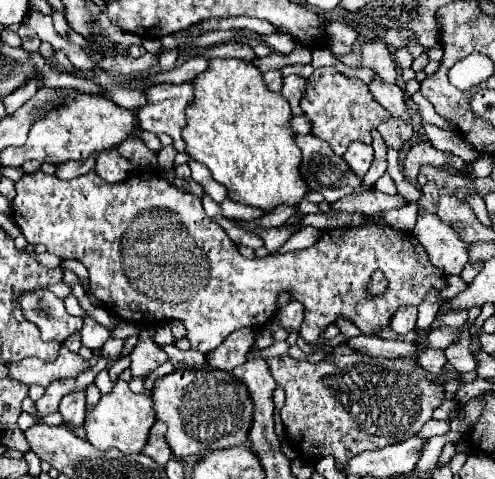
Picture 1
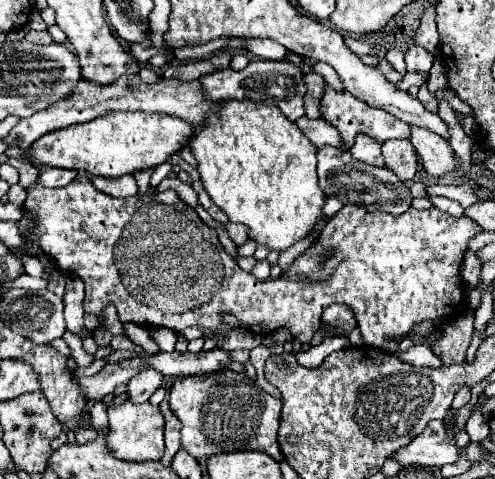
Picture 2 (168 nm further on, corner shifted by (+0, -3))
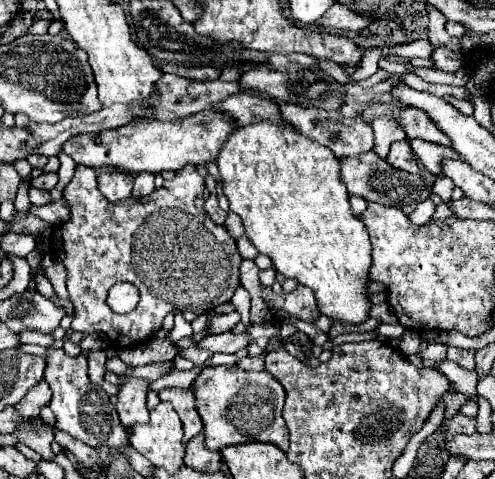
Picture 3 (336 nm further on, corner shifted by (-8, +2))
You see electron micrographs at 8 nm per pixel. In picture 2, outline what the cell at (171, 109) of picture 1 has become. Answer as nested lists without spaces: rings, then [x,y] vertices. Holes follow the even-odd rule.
[[[252,61],[246,69],[242,71],[234,71],[234,69],[222,69],[222,71],[214,71],[210,75],[200,77],[200,87],[202,87],[202,95],[206,99],[254,99],[254,101],[266,101],[266,103],[274,103],[280,107],[280,111],[290,119],[296,121],[298,117],[304,115],[304,103],[302,103],[302,95],[306,91],[304,81],[302,81],[302,71],[300,67],[292,65],[290,61]]]

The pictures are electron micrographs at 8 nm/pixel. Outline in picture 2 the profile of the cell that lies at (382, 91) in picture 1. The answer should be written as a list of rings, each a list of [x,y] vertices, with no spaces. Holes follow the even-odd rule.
[[[410,125],[410,129],[412,129],[410,143],[414,145],[416,153],[420,155],[428,175],[440,177],[448,171],[458,169],[458,163],[454,159],[454,151],[450,149],[448,141],[444,141],[440,135],[436,135],[428,129],[420,129],[416,125]]]

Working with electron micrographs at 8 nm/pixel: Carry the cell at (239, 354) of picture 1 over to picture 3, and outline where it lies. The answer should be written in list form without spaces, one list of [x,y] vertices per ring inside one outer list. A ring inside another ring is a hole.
[[[224,332],[224,334],[212,334],[204,338],[202,342],[198,342],[198,348],[206,348],[210,352],[238,352],[240,348],[246,348],[248,344],[250,344],[248,334]]]

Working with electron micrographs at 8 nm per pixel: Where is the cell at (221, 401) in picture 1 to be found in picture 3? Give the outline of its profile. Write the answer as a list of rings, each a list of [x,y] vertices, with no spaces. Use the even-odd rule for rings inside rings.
[[[238,366],[204,368],[194,380],[192,390],[196,394],[198,414],[204,422],[206,446],[210,450],[222,450],[224,446],[244,442],[268,442],[284,452],[288,450],[288,428],[282,418],[286,392],[266,370],[246,372]]]

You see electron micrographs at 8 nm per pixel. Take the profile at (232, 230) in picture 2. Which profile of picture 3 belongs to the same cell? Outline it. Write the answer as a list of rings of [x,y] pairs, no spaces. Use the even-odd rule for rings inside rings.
[[[228,212],[228,218],[224,222],[224,228],[234,236],[234,238],[240,238],[244,236],[244,226],[242,226],[242,220],[240,216],[236,216],[234,212]]]

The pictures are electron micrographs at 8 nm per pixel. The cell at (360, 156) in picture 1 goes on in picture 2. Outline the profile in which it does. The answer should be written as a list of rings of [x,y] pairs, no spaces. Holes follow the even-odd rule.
[[[358,135],[356,143],[350,149],[350,155],[356,161],[362,161],[362,163],[368,163],[368,165],[376,165],[376,167],[384,167],[384,157],[380,153],[380,147],[382,145],[378,141],[374,141],[372,137]]]

